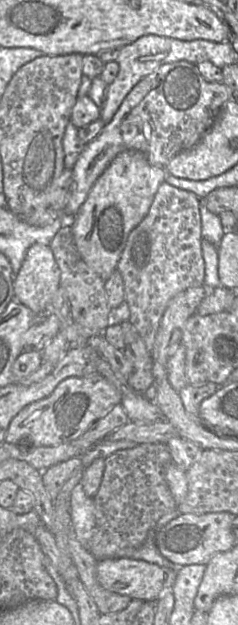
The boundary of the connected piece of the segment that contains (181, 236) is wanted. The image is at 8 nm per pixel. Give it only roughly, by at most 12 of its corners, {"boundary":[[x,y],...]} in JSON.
{"boundary":[[164,181],[117,269],[152,356],[204,284],[200,199]]}

